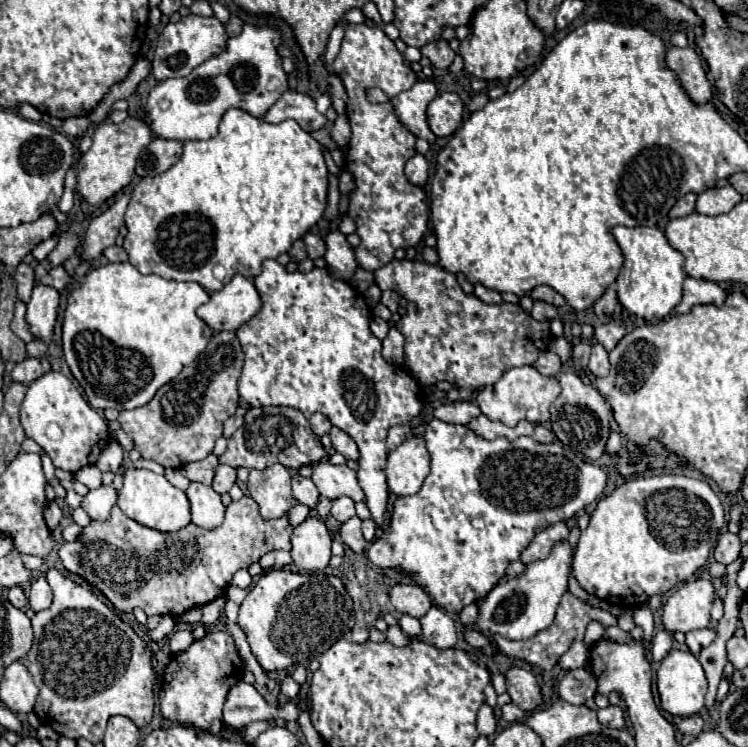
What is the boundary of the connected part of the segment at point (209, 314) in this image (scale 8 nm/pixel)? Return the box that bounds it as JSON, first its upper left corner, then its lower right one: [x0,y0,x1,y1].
[197,276,261,332]

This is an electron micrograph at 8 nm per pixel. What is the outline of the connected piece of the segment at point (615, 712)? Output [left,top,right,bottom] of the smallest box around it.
[597,706,625,728]

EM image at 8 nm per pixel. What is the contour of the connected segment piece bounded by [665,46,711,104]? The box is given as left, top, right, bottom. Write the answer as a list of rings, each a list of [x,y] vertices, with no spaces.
[[[667,48],[665,54],[667,68],[677,72],[679,84],[685,88],[695,104],[705,104],[711,100],[711,84],[705,76],[701,60],[693,48]]]

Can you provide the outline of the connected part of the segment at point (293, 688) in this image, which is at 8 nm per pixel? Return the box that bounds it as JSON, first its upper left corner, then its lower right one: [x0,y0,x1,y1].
[281,676,299,698]

